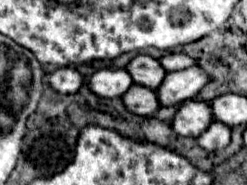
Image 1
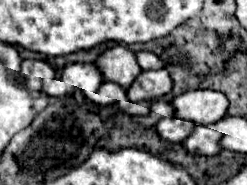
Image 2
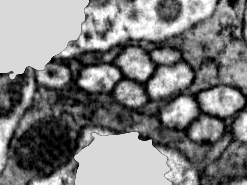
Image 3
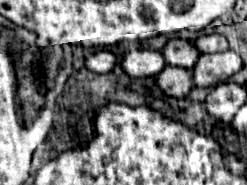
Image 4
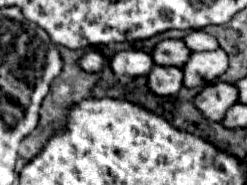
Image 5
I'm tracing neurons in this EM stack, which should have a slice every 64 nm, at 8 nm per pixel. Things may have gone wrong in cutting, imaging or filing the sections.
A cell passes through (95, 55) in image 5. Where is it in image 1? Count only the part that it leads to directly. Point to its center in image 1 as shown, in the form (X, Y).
(67, 81)

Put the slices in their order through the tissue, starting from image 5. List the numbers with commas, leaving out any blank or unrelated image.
5, 4, 1, 3, 2

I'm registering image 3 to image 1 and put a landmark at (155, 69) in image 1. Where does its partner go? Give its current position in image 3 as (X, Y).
(150, 60)

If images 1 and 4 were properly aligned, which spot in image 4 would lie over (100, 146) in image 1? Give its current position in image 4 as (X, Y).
(125, 129)

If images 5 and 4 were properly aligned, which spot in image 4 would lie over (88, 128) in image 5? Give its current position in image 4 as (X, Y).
(103, 126)

